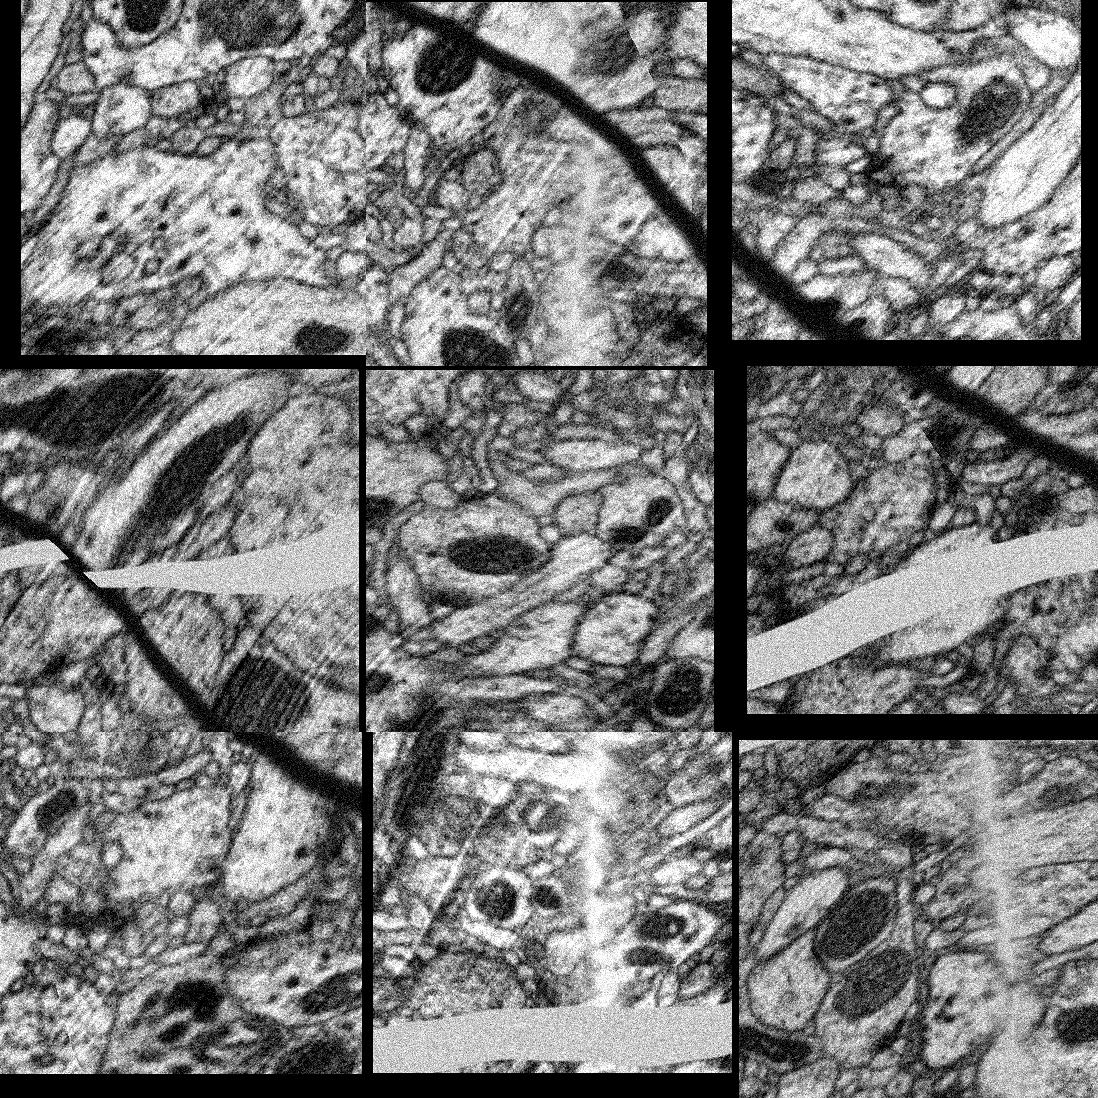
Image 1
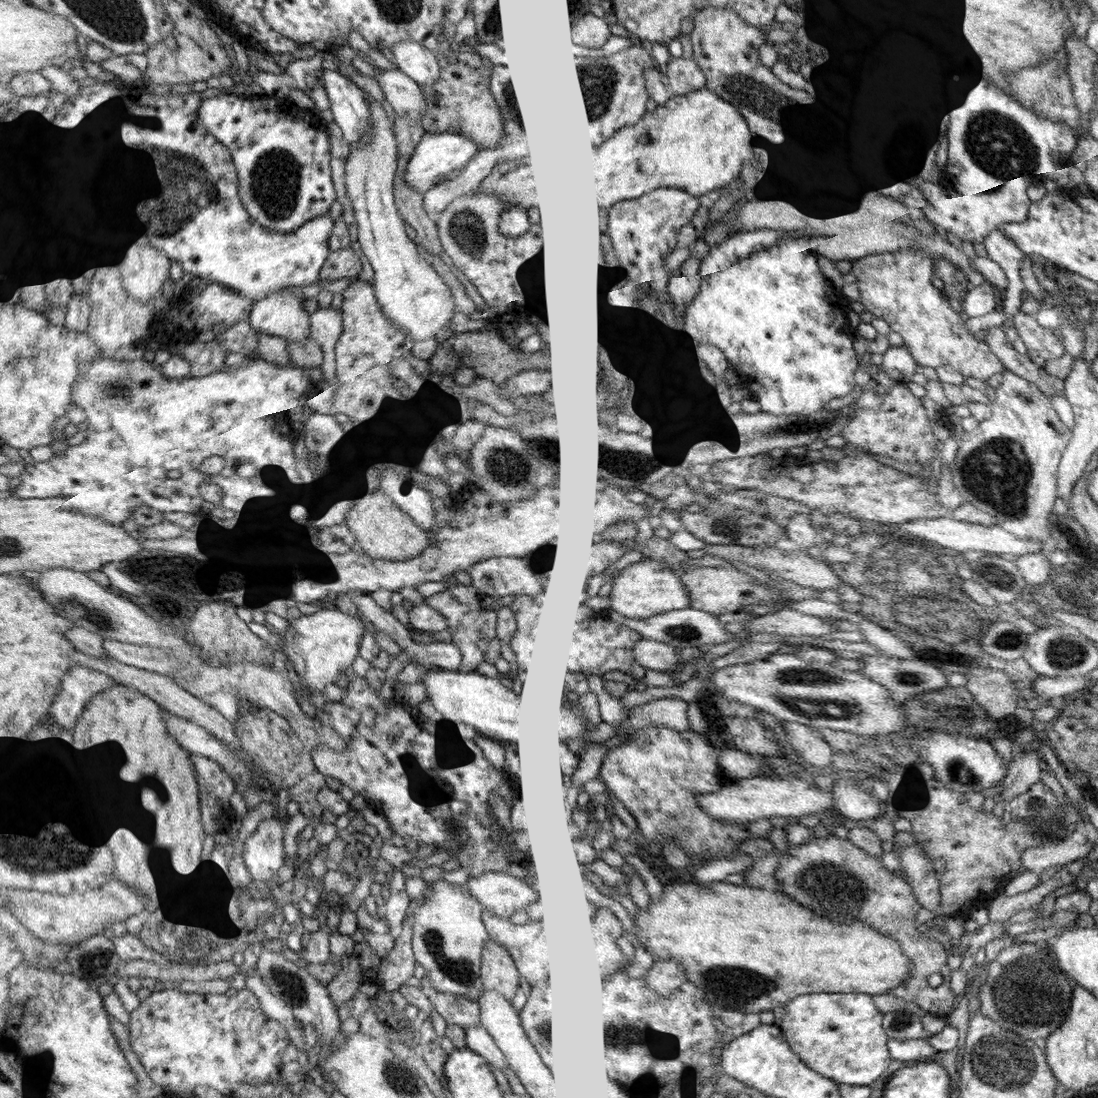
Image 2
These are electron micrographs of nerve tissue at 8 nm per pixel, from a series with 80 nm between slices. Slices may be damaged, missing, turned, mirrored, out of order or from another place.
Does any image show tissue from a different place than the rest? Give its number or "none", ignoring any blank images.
none

